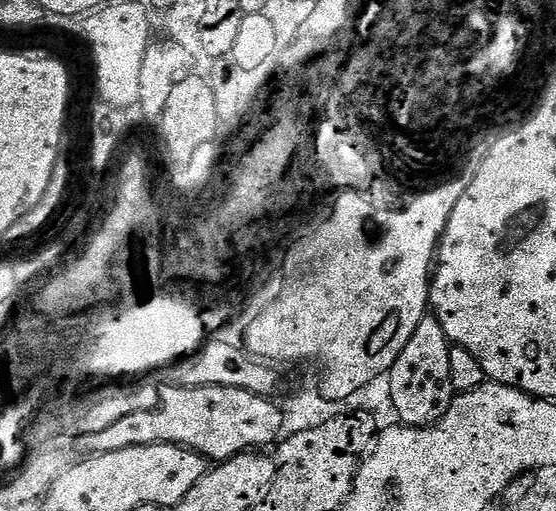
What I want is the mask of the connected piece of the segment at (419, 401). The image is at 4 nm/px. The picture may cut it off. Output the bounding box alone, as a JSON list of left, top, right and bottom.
[389,314,455,428]

